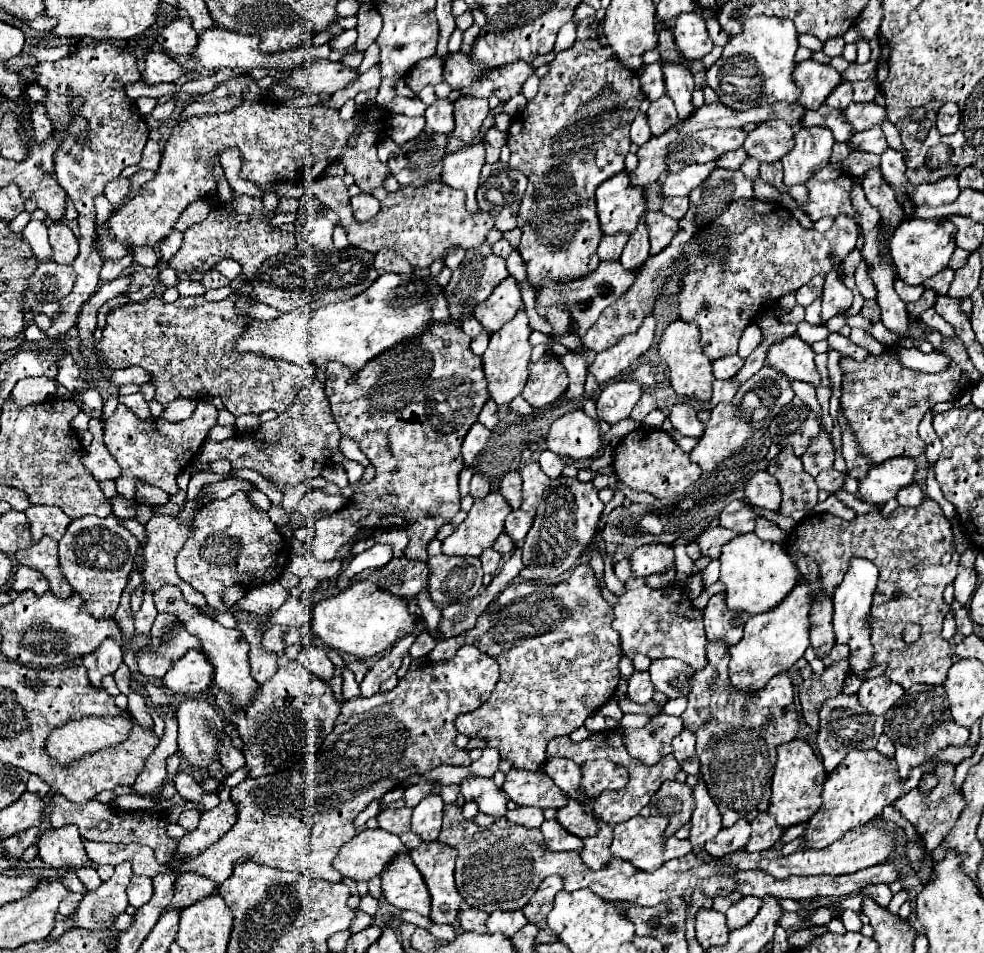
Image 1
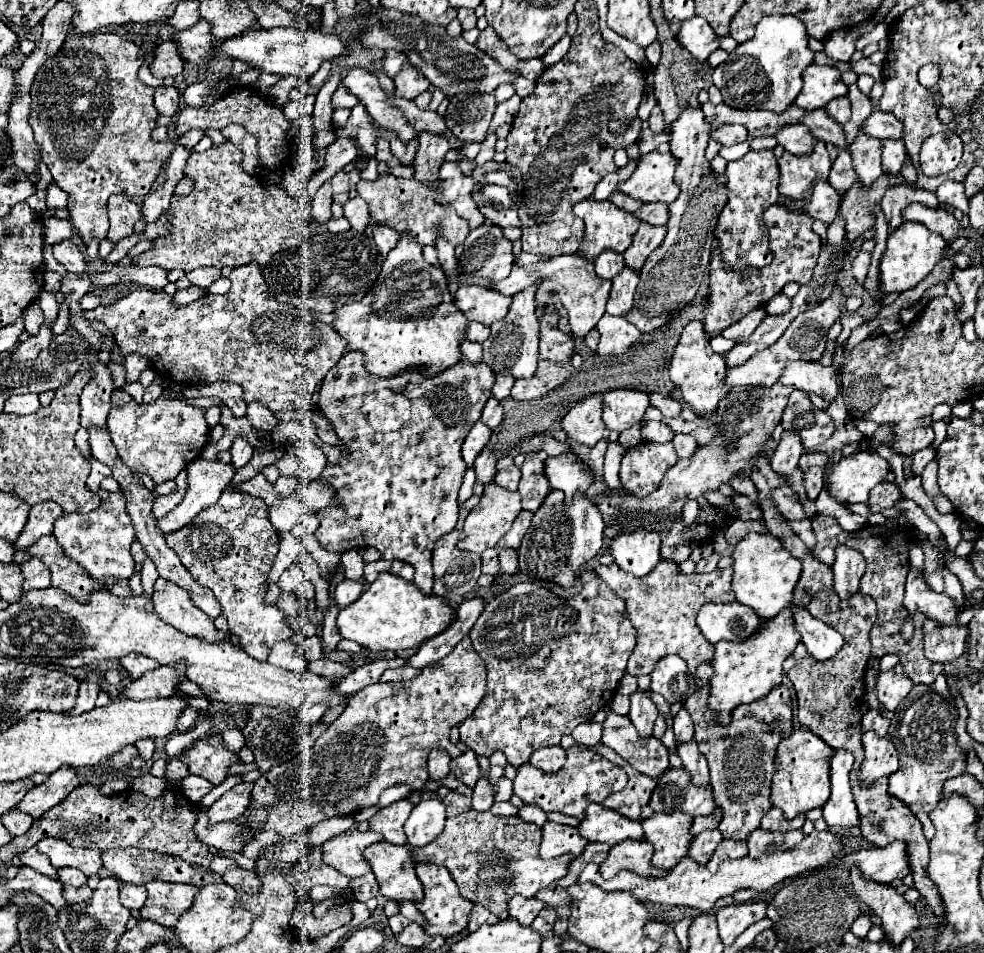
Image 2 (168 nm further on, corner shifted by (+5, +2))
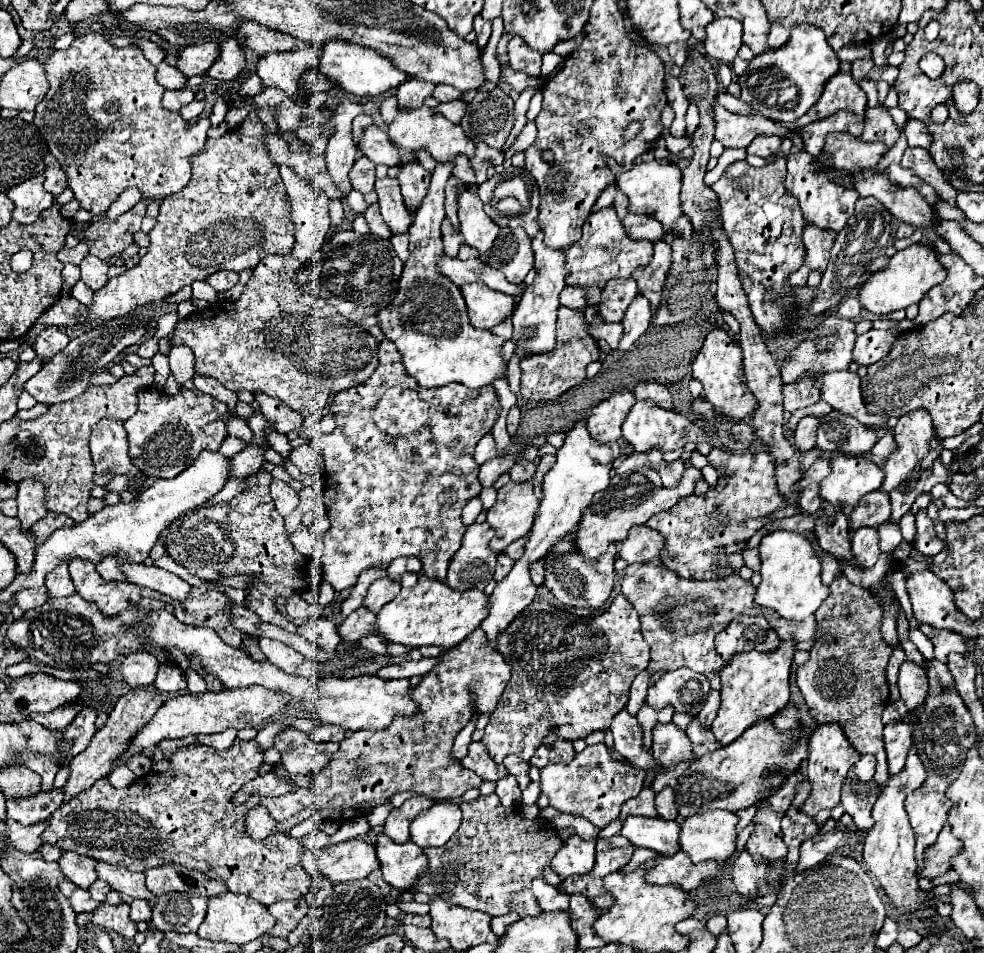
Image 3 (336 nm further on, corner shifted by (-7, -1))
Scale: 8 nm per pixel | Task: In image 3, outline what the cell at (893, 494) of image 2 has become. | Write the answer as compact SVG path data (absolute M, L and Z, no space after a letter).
M882 490L868 492L868 496L864 496L850 512L848 526L850 530L858 530L862 526L880 526L888 520L888 516L890 516L888 494Z

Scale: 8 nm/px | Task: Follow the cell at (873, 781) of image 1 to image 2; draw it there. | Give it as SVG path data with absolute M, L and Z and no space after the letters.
M874 731L862 733L864 761L856 773L860 785L872 785L880 777L890 777L898 769L898 753L888 737L878 737Z

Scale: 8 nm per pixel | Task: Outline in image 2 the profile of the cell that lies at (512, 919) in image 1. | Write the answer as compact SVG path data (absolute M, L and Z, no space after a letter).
M514 895L508 903L508 917L516 919L520 925L530 925L542 907L544 903L536 901L534 897L526 899L526 897Z

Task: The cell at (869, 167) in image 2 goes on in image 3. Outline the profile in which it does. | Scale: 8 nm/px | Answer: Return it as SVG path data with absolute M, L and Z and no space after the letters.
M884 106L868 108L864 114L864 134L862 140L884 140L888 148L898 140L900 130Z

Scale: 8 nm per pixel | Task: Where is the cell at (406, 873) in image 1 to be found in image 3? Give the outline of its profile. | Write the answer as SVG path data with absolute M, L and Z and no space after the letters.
M386 834L378 836L376 856L380 860L380 868L384 880L398 890L410 888L416 882L416 876L426 868L426 854L414 842L394 844Z

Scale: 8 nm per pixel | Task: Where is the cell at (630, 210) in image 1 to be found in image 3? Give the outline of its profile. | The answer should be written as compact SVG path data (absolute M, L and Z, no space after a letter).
M604 208L600 212L590 214L586 224L582 226L582 238L576 246L568 250L568 286L578 288L598 288L604 290L606 282L612 278L630 278L632 270L638 266L646 266L652 260L652 242L644 240L628 240L624 236L624 228L616 216L614 208Z

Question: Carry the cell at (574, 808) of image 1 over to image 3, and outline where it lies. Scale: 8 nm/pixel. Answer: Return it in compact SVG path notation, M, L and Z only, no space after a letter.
M628 816L622 826L622 836L626 836L634 846L642 846L662 856L672 856L680 852L680 824L666 822L662 818L642 818Z

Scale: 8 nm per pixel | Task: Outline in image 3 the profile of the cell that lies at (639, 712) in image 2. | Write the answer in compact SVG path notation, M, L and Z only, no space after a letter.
M656 724L652 730L652 754L658 764L664 768L676 768L686 760L694 760L692 742L688 740L686 732L670 724Z

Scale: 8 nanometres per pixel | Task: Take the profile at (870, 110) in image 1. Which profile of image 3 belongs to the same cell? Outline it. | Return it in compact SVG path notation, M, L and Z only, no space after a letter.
M908 120L904 134L908 136L908 144L912 148L918 146L918 148L926 148L928 150L930 144L932 144L932 134L920 120Z

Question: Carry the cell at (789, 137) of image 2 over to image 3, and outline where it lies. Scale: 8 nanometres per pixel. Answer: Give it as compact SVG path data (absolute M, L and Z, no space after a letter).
M840 134L840 136L828 136L824 152L832 156L836 170L846 170L854 174L864 168L876 166L886 154L886 144L884 142L862 142L856 136Z

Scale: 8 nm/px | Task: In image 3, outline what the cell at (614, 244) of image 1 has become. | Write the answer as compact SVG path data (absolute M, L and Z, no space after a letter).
M632 278L610 280L602 290L600 298L600 316L604 316L604 322L622 322L626 308L632 304L636 296L638 288Z

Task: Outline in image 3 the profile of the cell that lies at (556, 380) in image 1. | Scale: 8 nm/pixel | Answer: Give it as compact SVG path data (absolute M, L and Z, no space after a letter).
M560 306L558 308L558 334L556 334L556 348L546 354L528 354L520 360L522 368L522 384L520 394L522 398L534 400L534 402L548 402L570 390L572 386L584 382L586 378L586 366L590 362L596 362L600 356L600 350L592 336L588 336L582 314Z

